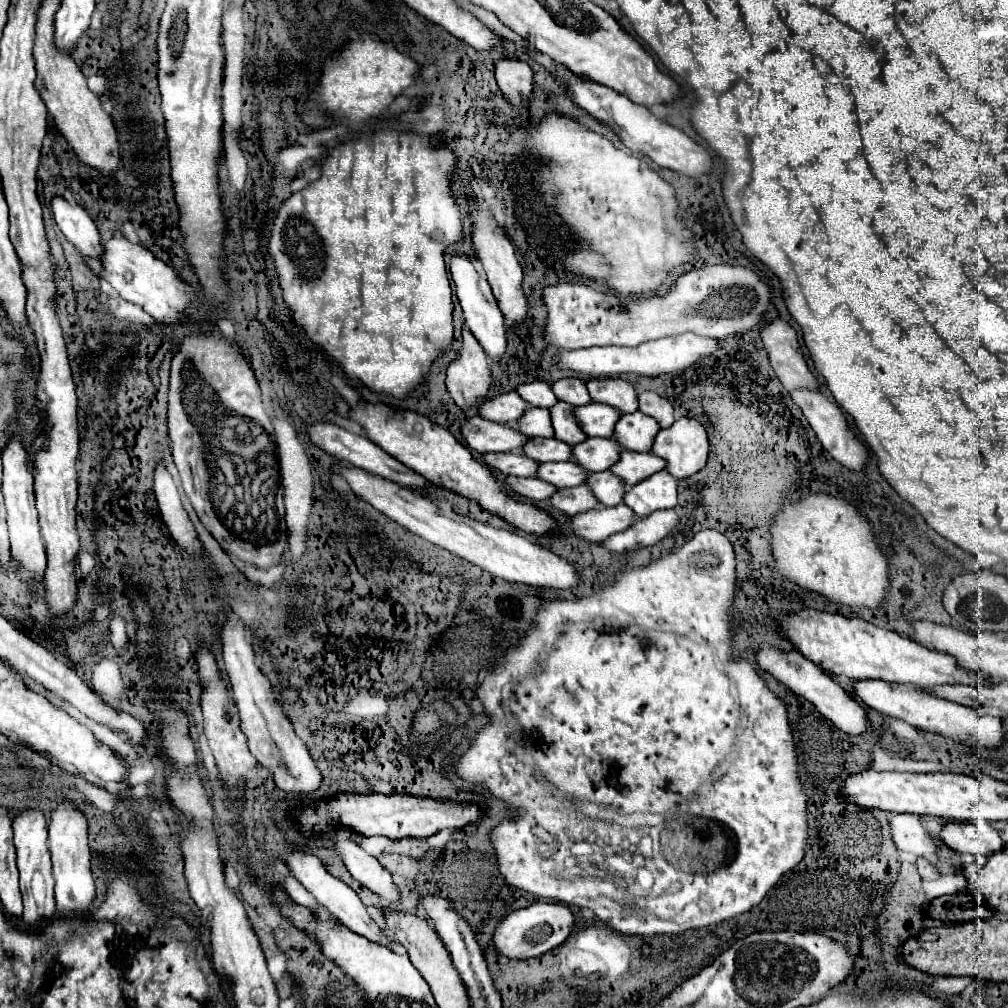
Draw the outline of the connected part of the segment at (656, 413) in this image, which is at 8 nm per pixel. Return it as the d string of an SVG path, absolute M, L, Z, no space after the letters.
M644 391L638 395L638 401L640 401L640 411L654 417L660 423L660 427L670 427L674 423L674 409L668 403L668 399L660 397L658 393Z

